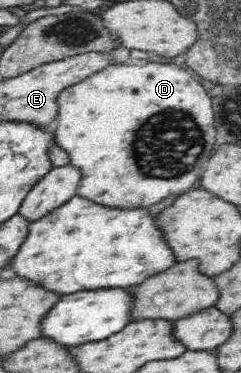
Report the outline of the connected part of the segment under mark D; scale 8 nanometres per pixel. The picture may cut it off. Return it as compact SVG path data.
M131 62L109 65L73 86L57 101L59 114L52 130L55 141L67 151L71 165L83 173L76 194L113 208L139 208L161 202L171 194L193 190L203 164L213 156L215 120L213 104L205 87L177 64Z

